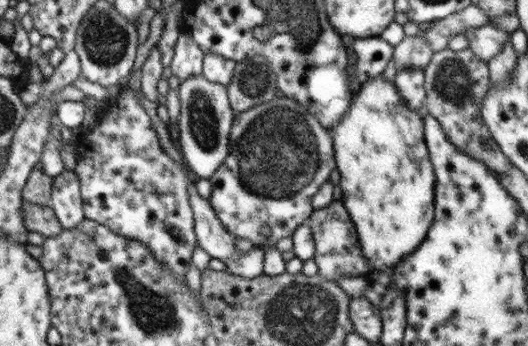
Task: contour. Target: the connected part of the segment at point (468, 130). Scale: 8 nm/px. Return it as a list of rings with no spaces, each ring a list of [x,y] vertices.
[[[471,49],[435,52],[429,64],[423,68],[425,101],[424,113],[432,114],[441,125],[445,136],[457,150],[478,159],[489,170],[504,173],[510,164],[499,145],[494,141],[481,116],[481,102],[490,88],[488,62],[481,60]]]

